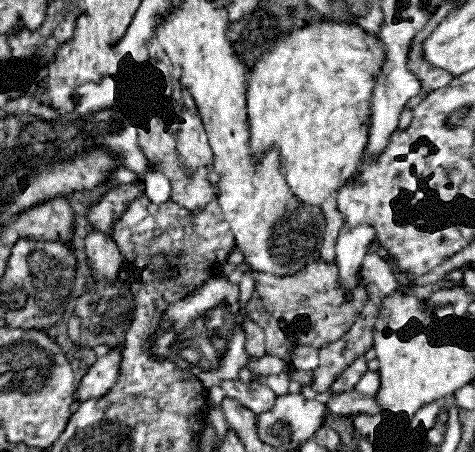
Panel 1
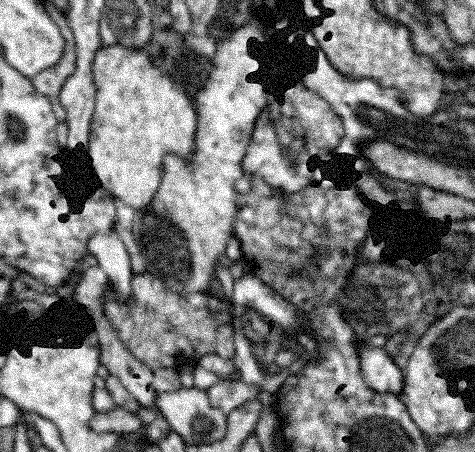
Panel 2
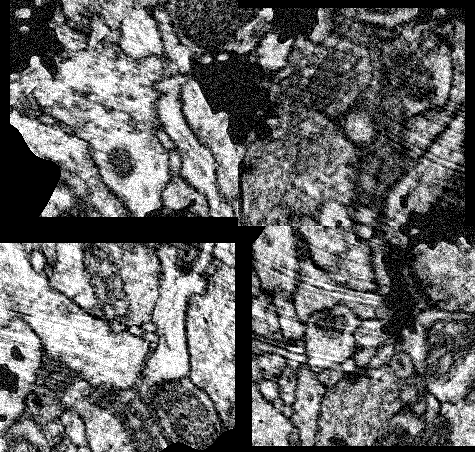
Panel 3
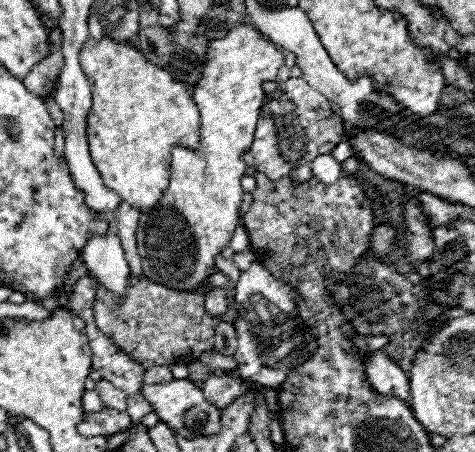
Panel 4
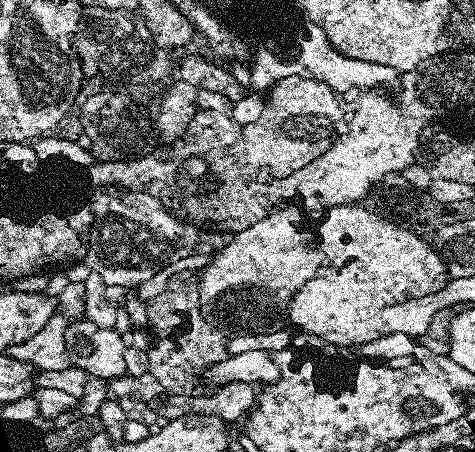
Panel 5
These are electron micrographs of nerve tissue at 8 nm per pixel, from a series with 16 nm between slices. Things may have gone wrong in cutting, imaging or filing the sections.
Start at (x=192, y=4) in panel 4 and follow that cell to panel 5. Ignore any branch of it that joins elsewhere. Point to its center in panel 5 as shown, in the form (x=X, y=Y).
(x=451, y=146)

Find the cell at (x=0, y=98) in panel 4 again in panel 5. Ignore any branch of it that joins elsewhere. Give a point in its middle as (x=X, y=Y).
(x=329, y=411)

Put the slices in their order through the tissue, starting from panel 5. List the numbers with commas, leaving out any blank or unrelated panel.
5, 1, 2, 3, 4

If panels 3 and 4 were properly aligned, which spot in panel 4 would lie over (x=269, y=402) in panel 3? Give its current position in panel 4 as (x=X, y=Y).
(x=85, y=392)

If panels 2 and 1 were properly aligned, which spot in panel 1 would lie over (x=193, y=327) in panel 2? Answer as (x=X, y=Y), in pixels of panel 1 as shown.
(x=275, y=302)

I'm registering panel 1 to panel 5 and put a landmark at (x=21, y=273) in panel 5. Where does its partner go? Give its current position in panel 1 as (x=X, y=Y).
(x=194, y=444)

